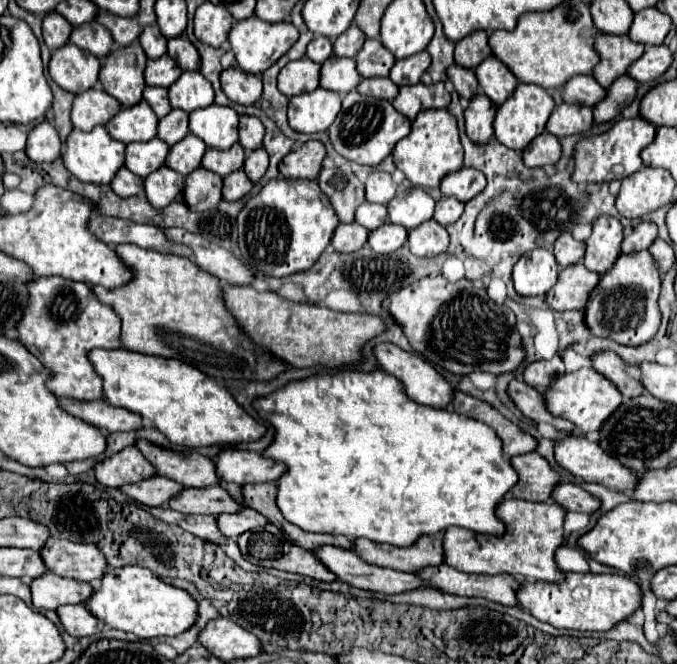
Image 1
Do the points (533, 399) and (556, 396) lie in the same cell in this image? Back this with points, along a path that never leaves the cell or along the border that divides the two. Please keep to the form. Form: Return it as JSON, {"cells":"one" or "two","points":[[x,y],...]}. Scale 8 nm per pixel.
{"cells":"two","points":[[544,393],[546,405],[551,414],[572,422],[577,427],[578,433]]}

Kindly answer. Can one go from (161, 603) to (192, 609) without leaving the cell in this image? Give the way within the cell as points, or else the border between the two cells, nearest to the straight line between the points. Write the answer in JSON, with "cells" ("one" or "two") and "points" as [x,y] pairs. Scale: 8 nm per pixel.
{"cells":"one","points":[[181,602]]}

